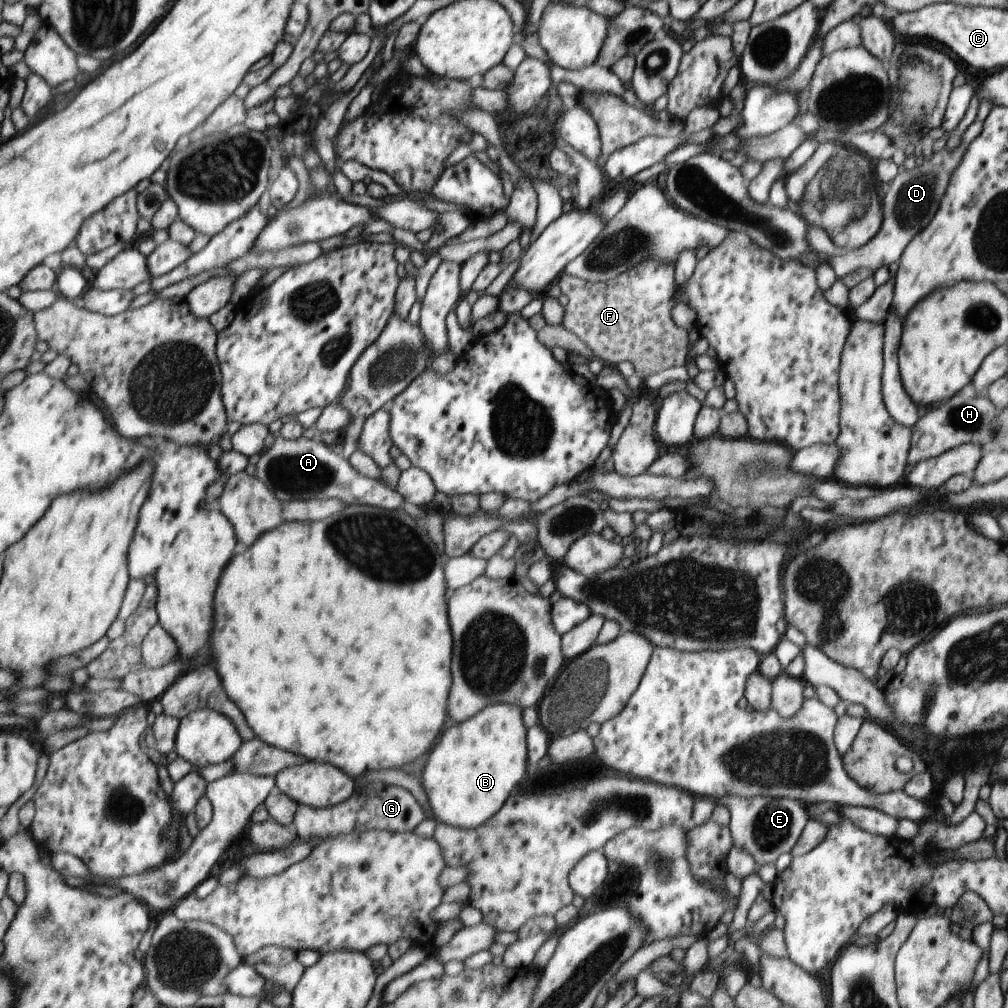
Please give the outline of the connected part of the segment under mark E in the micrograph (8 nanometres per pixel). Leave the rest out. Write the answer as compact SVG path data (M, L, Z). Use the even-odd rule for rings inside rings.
M729 795L725 798L713 799L713 804L717 806L721 804L727 808L732 846L749 852L757 867L773 864L781 854L790 852L798 842L801 830L806 826L805 822L808 822L805 810L801 808L800 802L795 802L795 799Z

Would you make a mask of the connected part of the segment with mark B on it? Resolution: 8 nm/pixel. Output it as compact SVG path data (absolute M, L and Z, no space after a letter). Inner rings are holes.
M501 702L501 704L491 704L487 707L483 707L475 716L471 716L470 719L453 724L451 728L447 728L447 732L443 732L443 736L439 736L439 744L435 744L435 752L429 752L429 754L427 754L427 760L421 762L421 764L425 764L423 770L419 770L421 774L416 774L419 784L422 785L425 796L427 796L427 806L429 806L429 810L431 810L431 814L433 814L433 818L436 822L443 822L443 824L449 824L449 826L455 826L457 828L475 828L479 826L479 824L483 824L490 816L493 816L495 812L502 807L502 804L506 802L506 799L520 788L520 784L525 779L526 775L525 730L523 730L521 714L519 714L519 712L523 712L523 710L521 710L519 706L515 706L515 704L503 704L503 702Z

